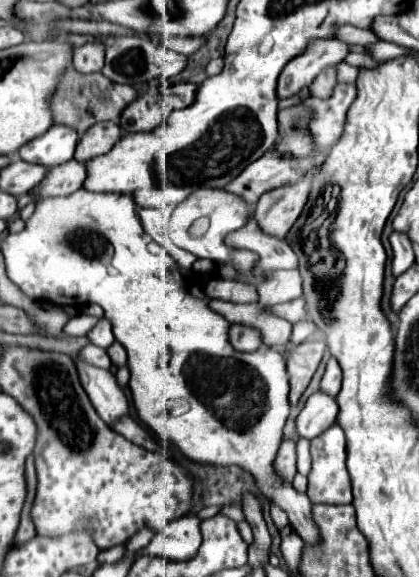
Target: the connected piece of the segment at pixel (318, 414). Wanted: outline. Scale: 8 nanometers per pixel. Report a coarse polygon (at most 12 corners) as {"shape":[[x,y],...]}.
{"shape":[[313,393],[295,421],[297,435],[313,439],[337,421],[333,397]]}

